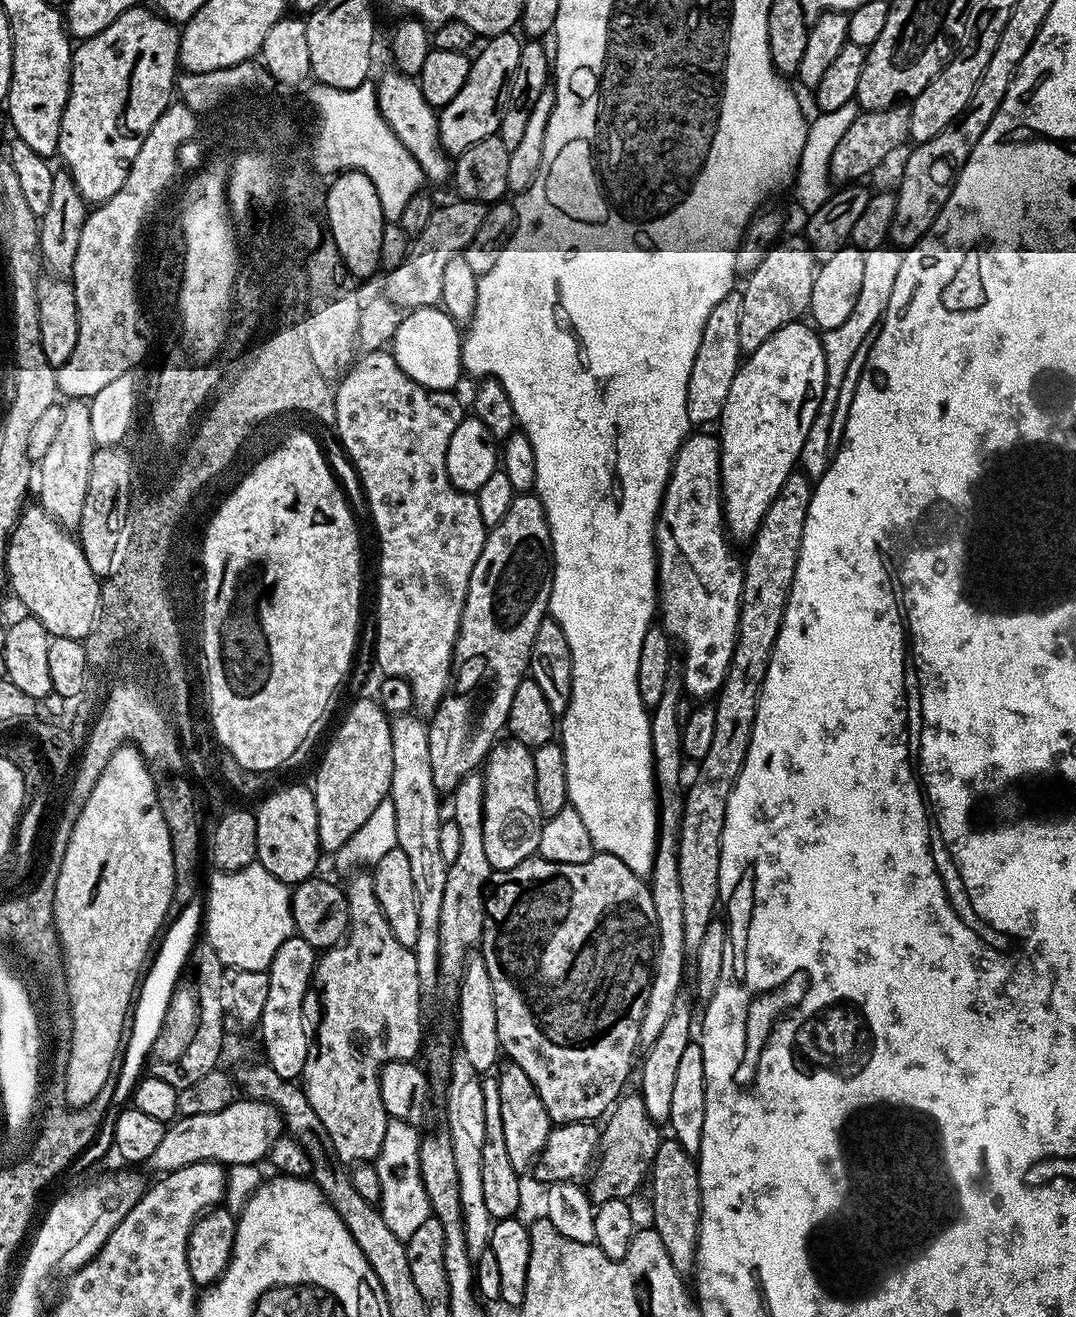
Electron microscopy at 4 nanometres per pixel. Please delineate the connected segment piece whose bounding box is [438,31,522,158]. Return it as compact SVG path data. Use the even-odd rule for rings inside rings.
M515 31L489 36L483 41L484 49L471 57L466 82L462 90L438 112L438 134L440 144L449 157L455 158L465 152L474 142L482 138L495 136L500 131L500 119L504 109L504 100L508 96L508 87L512 85L514 70L518 70L518 54L521 37Z

